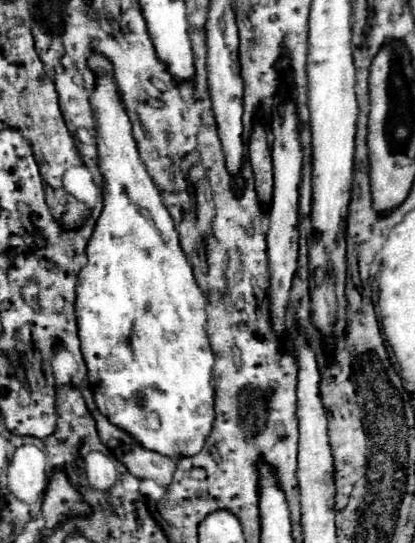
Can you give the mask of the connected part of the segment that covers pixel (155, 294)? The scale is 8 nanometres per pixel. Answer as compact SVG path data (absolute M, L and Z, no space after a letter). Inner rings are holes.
M91 51L87 65L95 73L95 89L89 103L95 117L99 171L107 191L107 195L103 195L103 211L87 245L87 265L79 273L75 301L81 351L89 377L95 377L89 383L99 411L105 411L113 425L125 429L145 449L173 459L193 457L203 449L215 419L215 389L211 385L215 355L205 331L207 299L197 287L191 265L179 247L171 215L165 209L143 161L139 159L133 125L113 75L113 63L103 53Z

